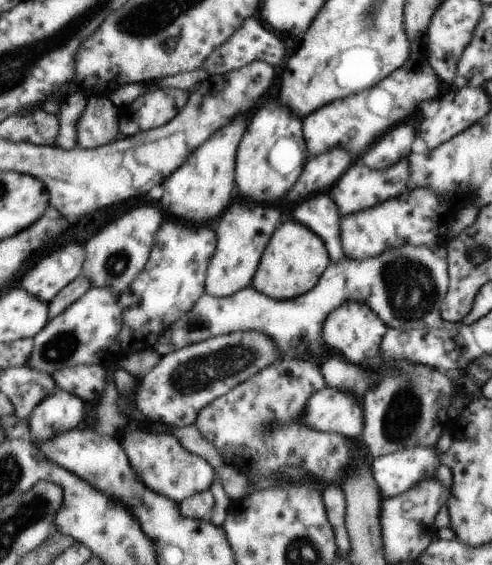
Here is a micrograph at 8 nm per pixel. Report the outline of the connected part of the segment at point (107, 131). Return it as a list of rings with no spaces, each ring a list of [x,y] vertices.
[[[88,94],[83,107],[83,113],[79,115],[75,123],[75,139],[79,148],[97,148],[116,140],[117,131],[117,108],[110,102],[105,94]]]

